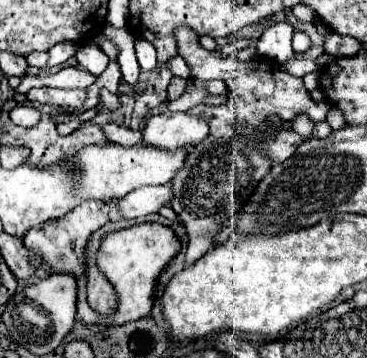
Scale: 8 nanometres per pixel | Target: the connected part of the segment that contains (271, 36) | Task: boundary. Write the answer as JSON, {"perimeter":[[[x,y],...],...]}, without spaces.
{"perimeter":[[[274,23],[262,33],[256,47],[260,55],[268,59],[276,59],[278,63],[286,63],[288,59],[292,59],[292,53],[294,53],[292,35],[294,35],[294,29],[290,23]]]}

